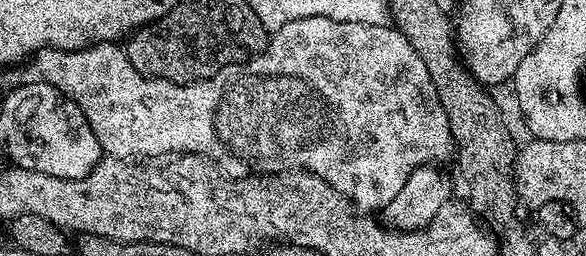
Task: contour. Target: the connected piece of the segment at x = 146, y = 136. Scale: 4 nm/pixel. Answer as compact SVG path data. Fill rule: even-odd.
M309 16L301 20L293 20L270 35L267 49L263 53L255 55L238 66L217 72L211 78L182 84L169 82L164 78L148 78L137 72L129 64L126 53L113 42L98 42L97 45L87 46L84 50L54 50L44 46L33 56L33 62L35 62L36 72L39 73L36 74L38 81L47 82L53 88L57 88L83 113L89 128L93 130L93 136L101 144L104 155L109 158L159 160L164 156L193 154L214 164L229 178L284 174L286 170L307 170L310 174L315 174L316 177L328 182L336 192L343 195L348 203L354 204L360 211L379 212L385 204L389 204L389 200L393 200L393 196L397 196L397 192L401 192L405 180L409 180L414 170L422 166L443 164L443 161L450 154L452 157L453 154L449 120L445 116L445 108L439 103L439 97L425 64L419 59L407 38L390 25L369 26L356 22L338 22L325 16Z

